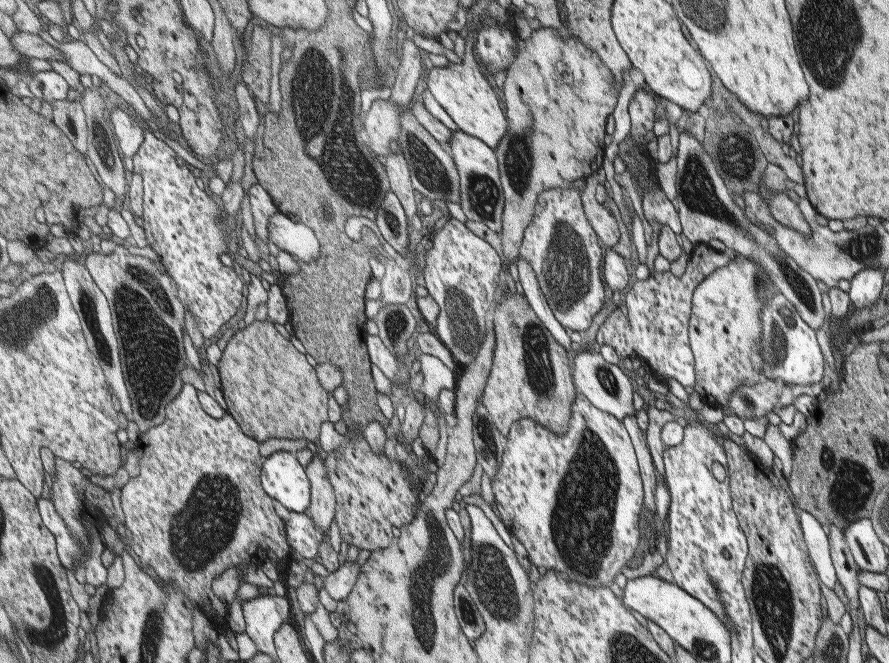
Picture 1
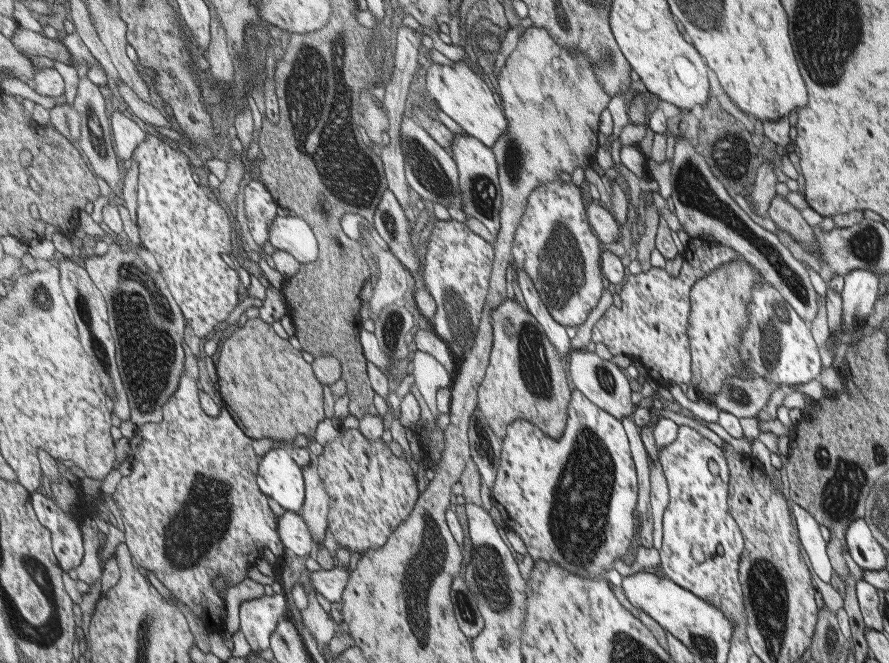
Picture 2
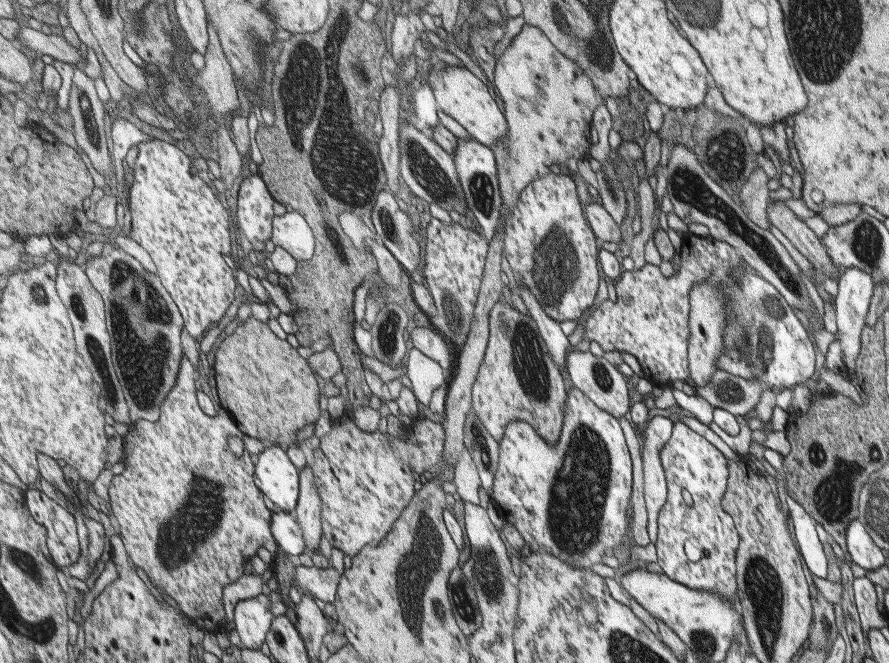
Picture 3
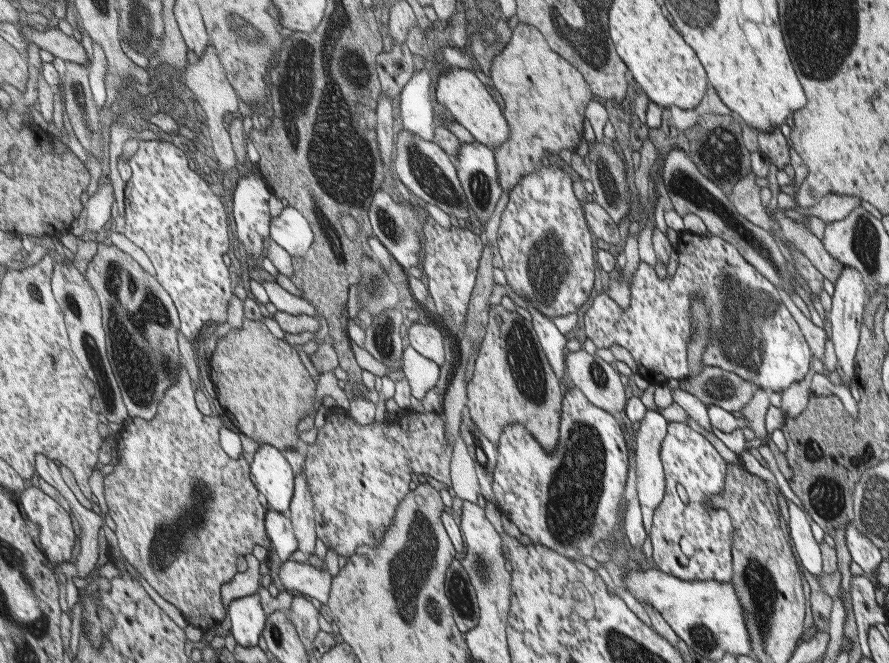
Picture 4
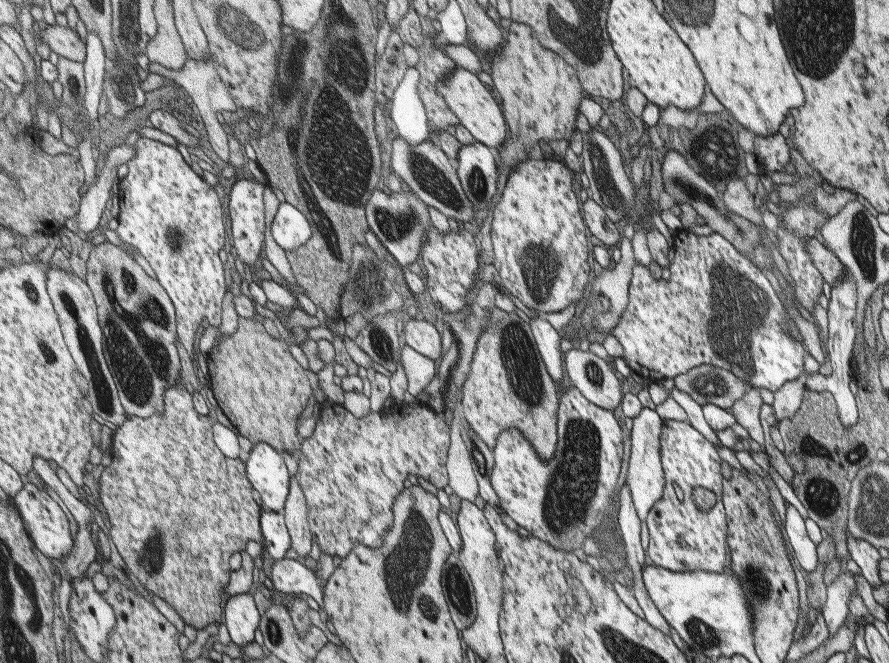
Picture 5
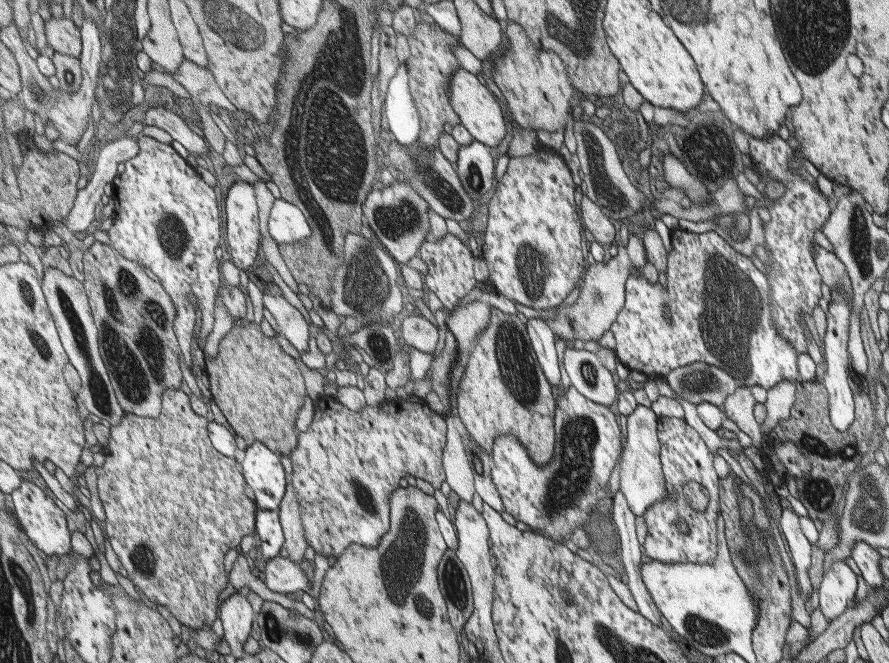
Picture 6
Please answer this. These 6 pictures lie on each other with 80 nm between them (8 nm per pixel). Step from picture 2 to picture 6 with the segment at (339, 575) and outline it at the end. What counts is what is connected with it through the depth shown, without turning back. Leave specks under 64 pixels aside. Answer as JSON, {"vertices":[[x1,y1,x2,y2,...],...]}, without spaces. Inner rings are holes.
{"vertices":[[275,557,269,559,262,575,269,590,280,594,291,594,299,590,308,593,313,592,313,584,309,582,309,576,301,568,301,564,296,563,289,557]]}

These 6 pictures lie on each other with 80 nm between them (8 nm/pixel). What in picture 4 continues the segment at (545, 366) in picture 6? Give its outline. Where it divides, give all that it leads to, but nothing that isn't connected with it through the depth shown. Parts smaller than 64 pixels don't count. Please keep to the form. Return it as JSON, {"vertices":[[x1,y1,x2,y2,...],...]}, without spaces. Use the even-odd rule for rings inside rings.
{"vertices":[[525,298,525,304,532,316,540,343,554,368,553,372,557,374,557,378,561,379,563,372,565,372,564,356,567,353,565,348,567,336,559,332,559,328,555,326,552,317,543,314,529,299]]}

